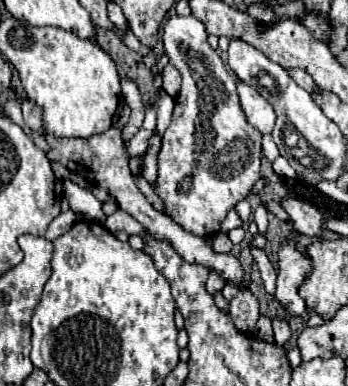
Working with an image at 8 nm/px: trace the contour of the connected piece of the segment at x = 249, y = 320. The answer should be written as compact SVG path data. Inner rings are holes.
M244 288L230 302L230 316L240 332L250 332L258 320L258 300L256 296Z

